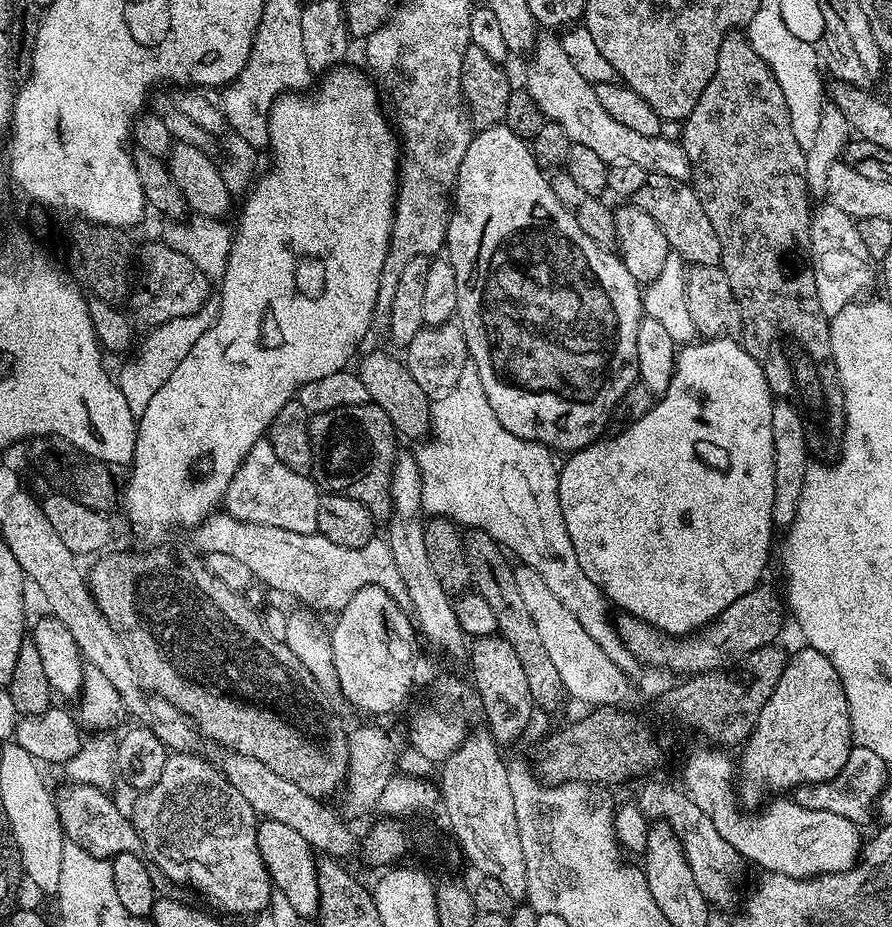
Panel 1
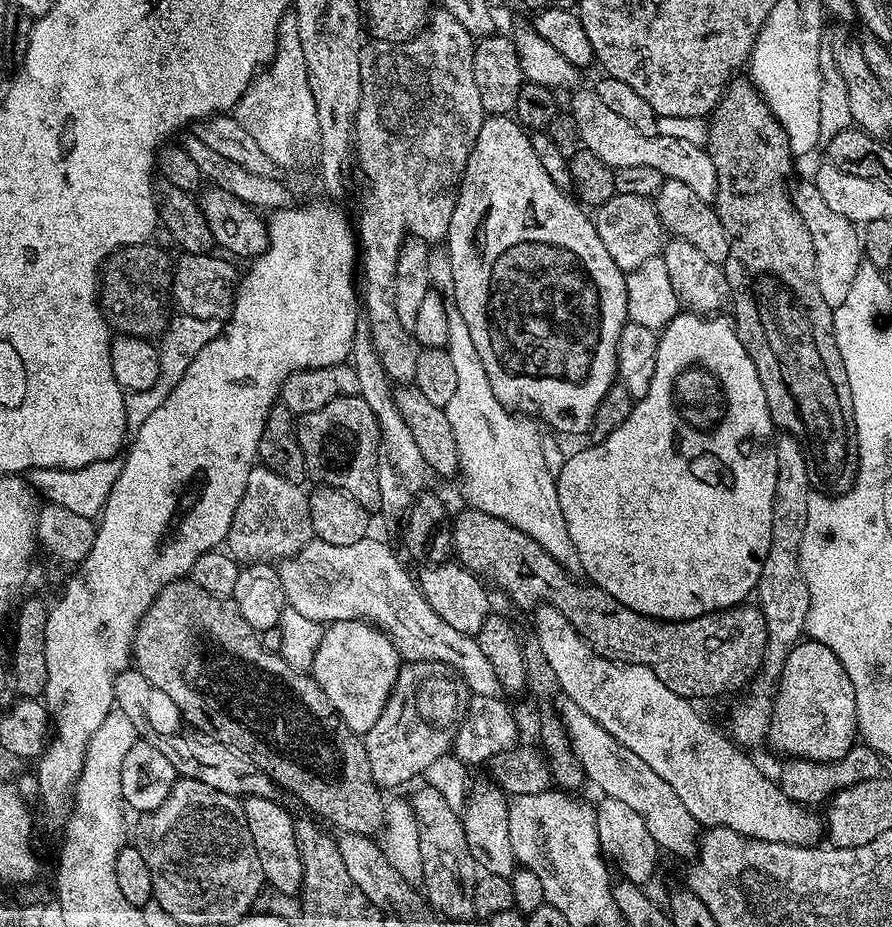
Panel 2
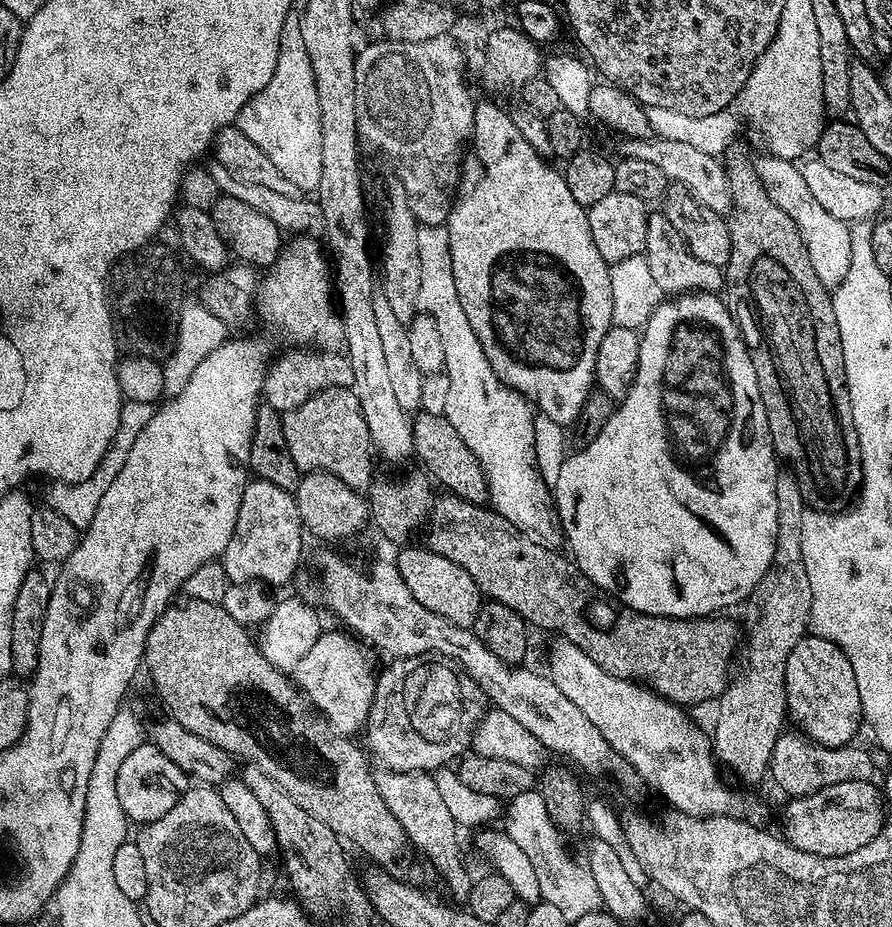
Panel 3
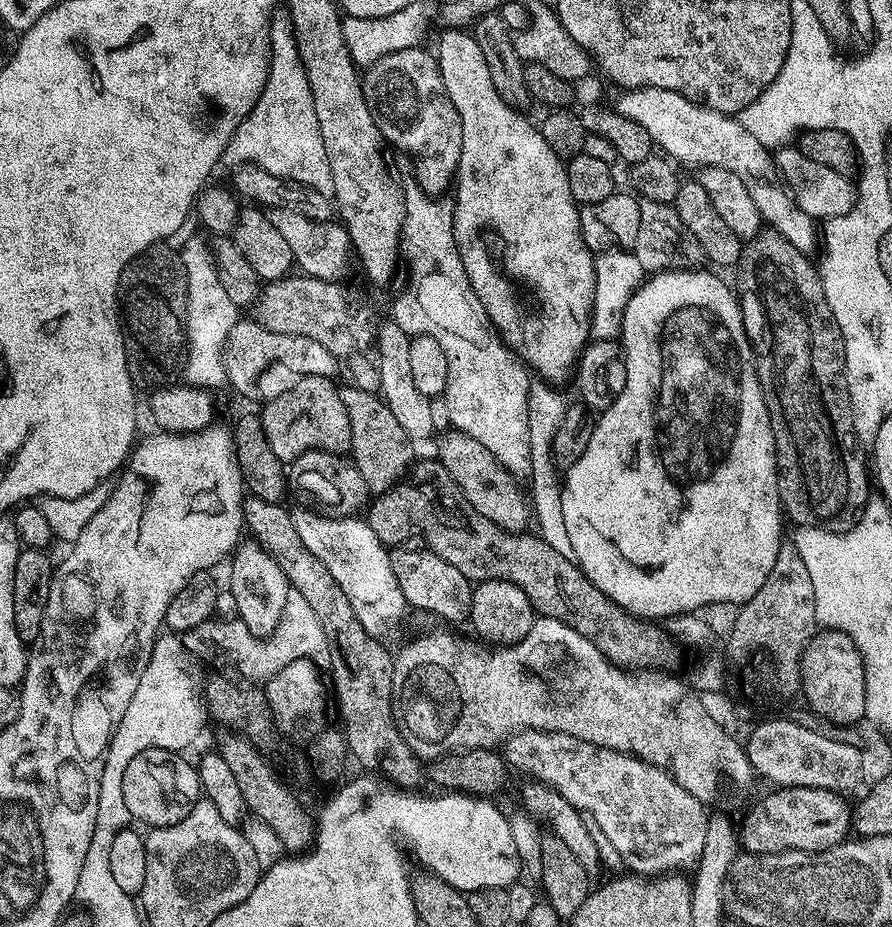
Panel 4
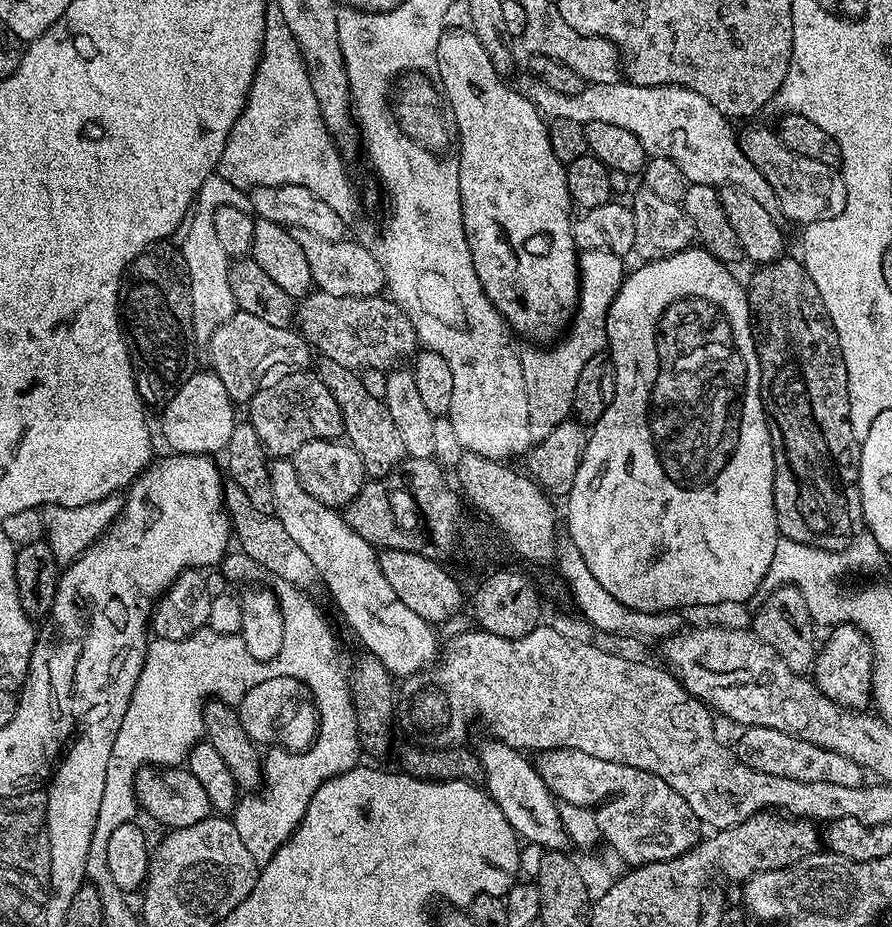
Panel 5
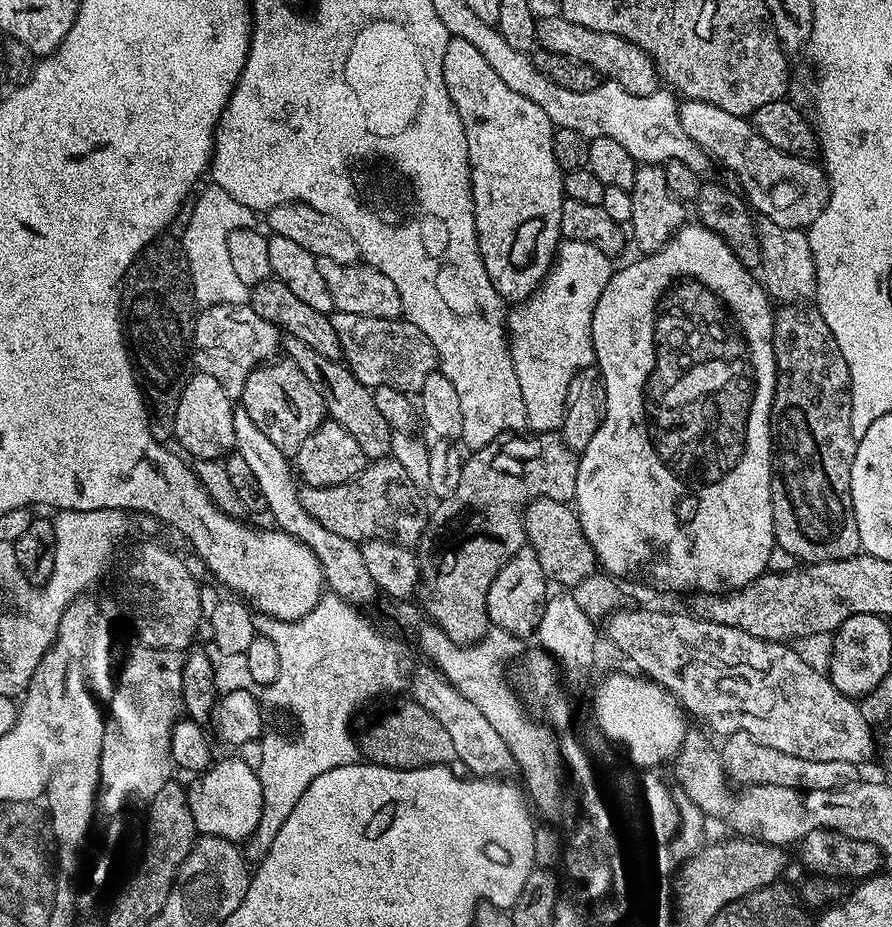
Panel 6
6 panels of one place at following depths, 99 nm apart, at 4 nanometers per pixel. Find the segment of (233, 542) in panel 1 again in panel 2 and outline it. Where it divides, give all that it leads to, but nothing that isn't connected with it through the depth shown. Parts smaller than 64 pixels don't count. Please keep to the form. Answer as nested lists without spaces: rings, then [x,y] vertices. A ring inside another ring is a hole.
[[[364,536],[350,546],[330,546],[313,539],[297,556],[289,556],[279,565],[281,588],[287,607],[321,625],[336,620],[362,620],[391,637],[401,661],[433,660],[452,667],[469,693],[500,696],[502,689],[490,660],[482,654],[475,635],[459,633],[444,622],[420,592],[420,586],[404,569],[388,544]]]

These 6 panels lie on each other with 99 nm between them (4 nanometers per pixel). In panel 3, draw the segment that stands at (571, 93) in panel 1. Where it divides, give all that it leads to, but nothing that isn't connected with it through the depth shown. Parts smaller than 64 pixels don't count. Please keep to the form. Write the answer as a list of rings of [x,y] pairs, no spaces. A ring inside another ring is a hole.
[[[624,138],[619,143],[621,157],[643,158],[645,162],[651,162],[652,165],[658,166],[658,170],[662,170],[662,174],[666,174],[669,182],[685,184],[688,193],[706,210],[714,210],[714,214],[723,217],[727,217],[731,213],[730,182],[725,165],[717,157],[706,154],[705,151],[698,150],[689,143],[670,142],[657,138],[647,140]]]

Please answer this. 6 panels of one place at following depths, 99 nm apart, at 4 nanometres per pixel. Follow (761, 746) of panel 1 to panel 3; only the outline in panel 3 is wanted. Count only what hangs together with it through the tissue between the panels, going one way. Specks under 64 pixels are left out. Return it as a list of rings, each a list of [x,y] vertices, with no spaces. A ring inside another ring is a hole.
[[[805,634],[790,650],[790,658],[786,658],[786,702],[788,716],[797,724],[799,731],[813,744],[821,744],[823,748],[842,748],[853,743],[856,731],[862,728],[864,711],[862,698],[858,698],[858,682],[854,679],[854,666],[850,666],[850,658],[842,654],[842,650],[834,642],[821,636]]]

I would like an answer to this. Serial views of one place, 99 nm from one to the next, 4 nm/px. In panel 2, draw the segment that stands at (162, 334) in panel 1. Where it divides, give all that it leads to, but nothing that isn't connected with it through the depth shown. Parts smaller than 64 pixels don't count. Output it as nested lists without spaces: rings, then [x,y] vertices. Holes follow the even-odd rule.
[[[176,314],[169,319],[168,327],[165,328],[163,336],[158,340],[160,373],[157,381],[149,389],[144,389],[141,392],[129,391],[124,397],[126,426],[129,433],[135,434],[142,426],[142,422],[146,422],[146,418],[150,418],[150,414],[154,414],[154,410],[158,410],[158,406],[168,396],[170,389],[176,385],[176,381],[182,374],[186,374],[186,370],[192,359],[198,354],[198,350],[202,350],[202,346],[210,343],[219,334],[221,327],[221,321],[210,318],[194,318]]]

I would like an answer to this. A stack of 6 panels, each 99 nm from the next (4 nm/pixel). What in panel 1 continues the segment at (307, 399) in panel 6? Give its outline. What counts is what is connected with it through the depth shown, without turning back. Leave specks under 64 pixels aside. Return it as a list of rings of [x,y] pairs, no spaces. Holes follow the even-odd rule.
[[[374,403],[359,404],[335,408],[329,412],[317,412],[308,421],[310,442],[312,443],[313,480],[321,489],[328,490],[336,480],[336,468],[348,468],[348,481],[343,491],[350,498],[362,502],[370,510],[372,519],[377,522],[387,521],[392,515],[390,498],[390,478],[392,463],[396,461],[398,433],[386,410]]]

